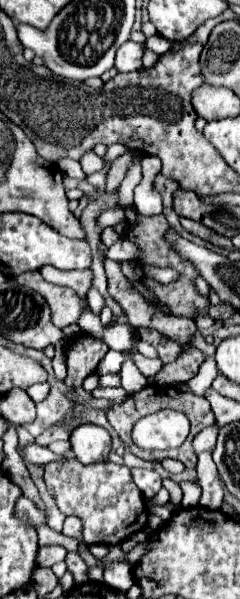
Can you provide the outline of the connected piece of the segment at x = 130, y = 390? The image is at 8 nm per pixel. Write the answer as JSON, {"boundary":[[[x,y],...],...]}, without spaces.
{"boundary":[[[124,350],[122,354],[124,354],[124,362],[122,362],[122,370],[119,373],[122,378],[122,388],[126,390],[126,394],[136,394],[148,384],[148,378],[136,370],[132,362],[132,350]]]}

